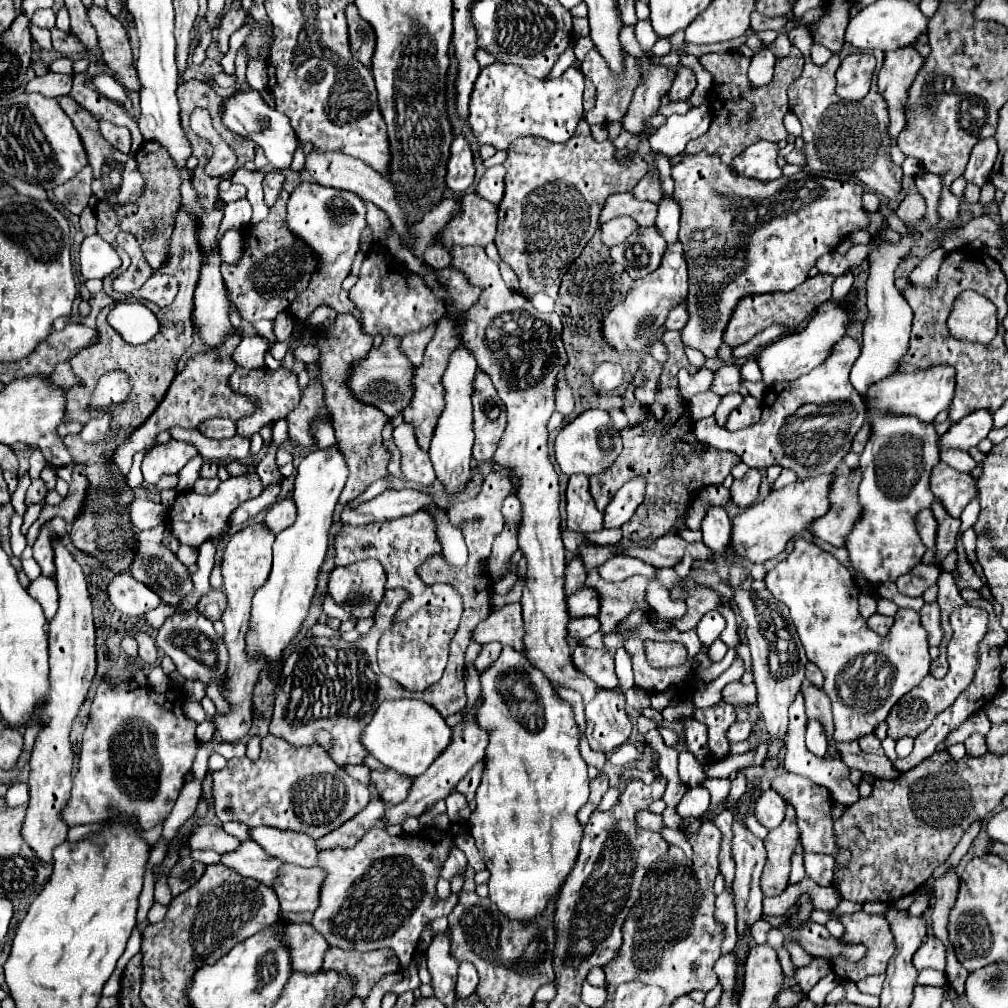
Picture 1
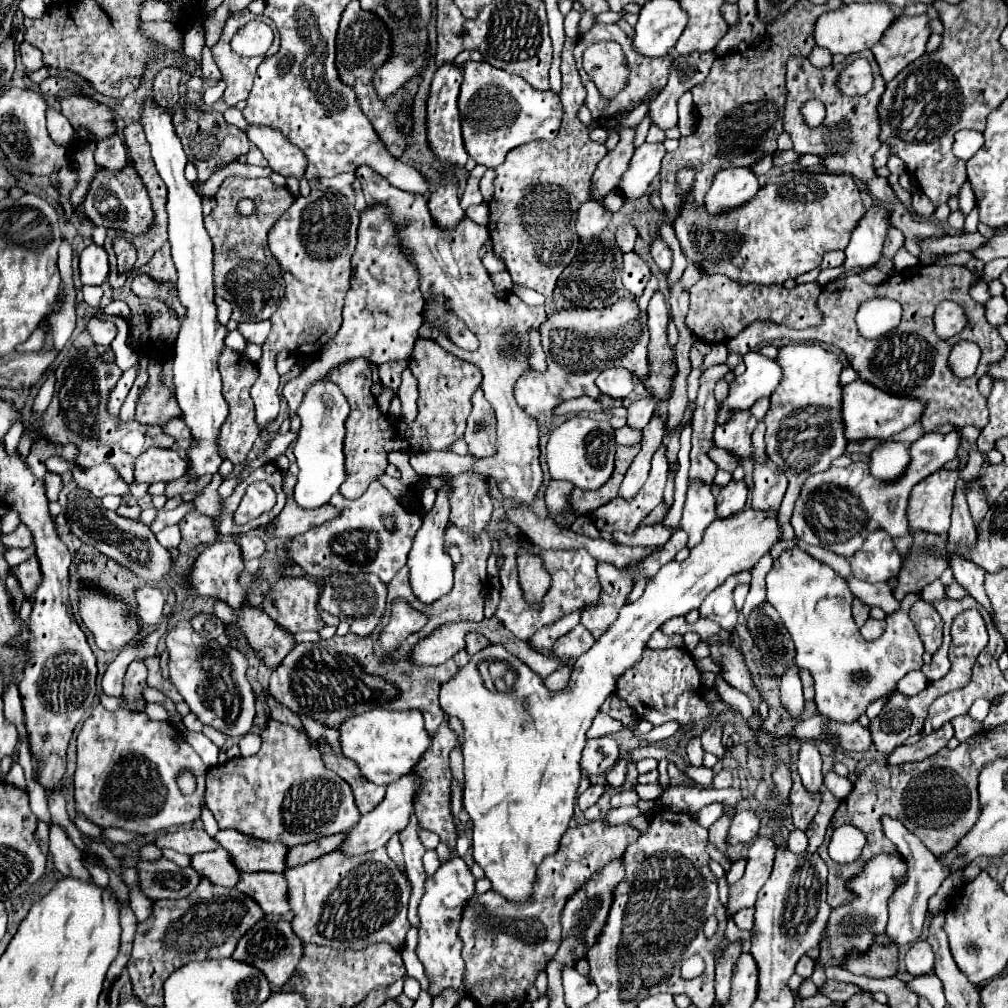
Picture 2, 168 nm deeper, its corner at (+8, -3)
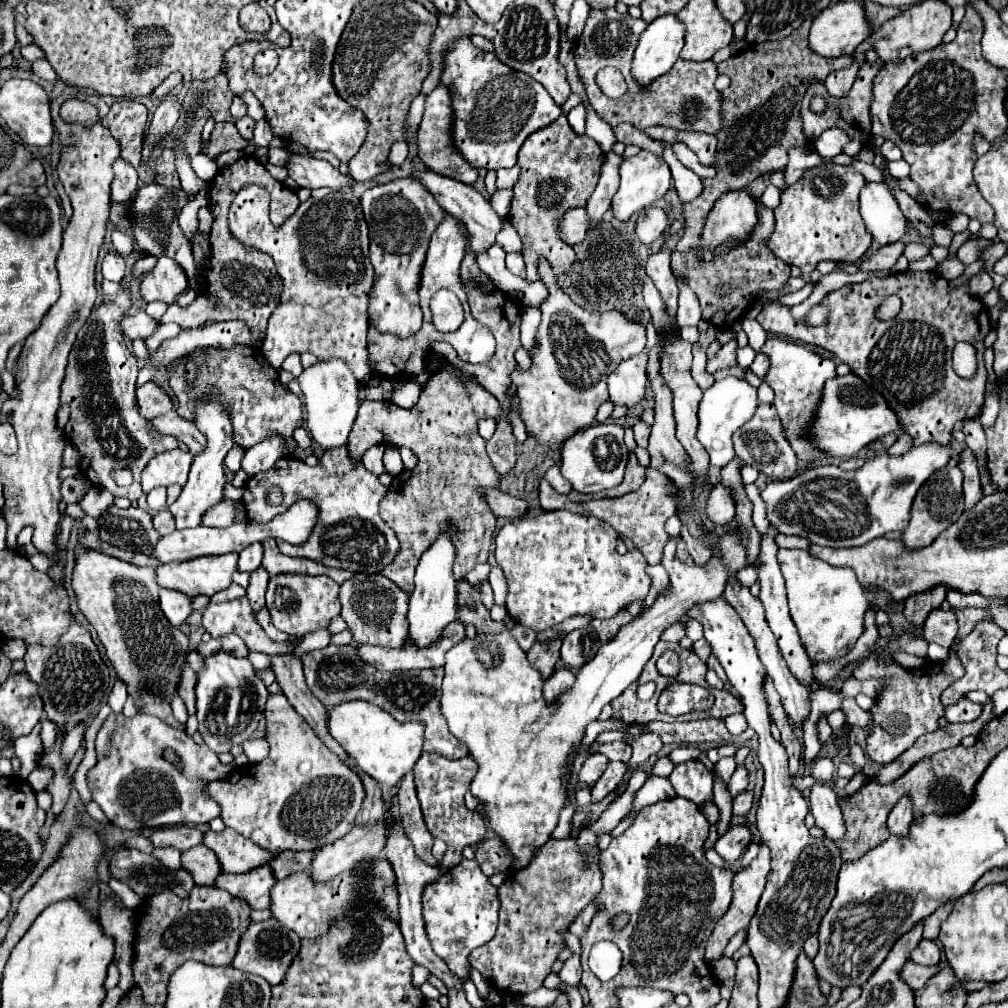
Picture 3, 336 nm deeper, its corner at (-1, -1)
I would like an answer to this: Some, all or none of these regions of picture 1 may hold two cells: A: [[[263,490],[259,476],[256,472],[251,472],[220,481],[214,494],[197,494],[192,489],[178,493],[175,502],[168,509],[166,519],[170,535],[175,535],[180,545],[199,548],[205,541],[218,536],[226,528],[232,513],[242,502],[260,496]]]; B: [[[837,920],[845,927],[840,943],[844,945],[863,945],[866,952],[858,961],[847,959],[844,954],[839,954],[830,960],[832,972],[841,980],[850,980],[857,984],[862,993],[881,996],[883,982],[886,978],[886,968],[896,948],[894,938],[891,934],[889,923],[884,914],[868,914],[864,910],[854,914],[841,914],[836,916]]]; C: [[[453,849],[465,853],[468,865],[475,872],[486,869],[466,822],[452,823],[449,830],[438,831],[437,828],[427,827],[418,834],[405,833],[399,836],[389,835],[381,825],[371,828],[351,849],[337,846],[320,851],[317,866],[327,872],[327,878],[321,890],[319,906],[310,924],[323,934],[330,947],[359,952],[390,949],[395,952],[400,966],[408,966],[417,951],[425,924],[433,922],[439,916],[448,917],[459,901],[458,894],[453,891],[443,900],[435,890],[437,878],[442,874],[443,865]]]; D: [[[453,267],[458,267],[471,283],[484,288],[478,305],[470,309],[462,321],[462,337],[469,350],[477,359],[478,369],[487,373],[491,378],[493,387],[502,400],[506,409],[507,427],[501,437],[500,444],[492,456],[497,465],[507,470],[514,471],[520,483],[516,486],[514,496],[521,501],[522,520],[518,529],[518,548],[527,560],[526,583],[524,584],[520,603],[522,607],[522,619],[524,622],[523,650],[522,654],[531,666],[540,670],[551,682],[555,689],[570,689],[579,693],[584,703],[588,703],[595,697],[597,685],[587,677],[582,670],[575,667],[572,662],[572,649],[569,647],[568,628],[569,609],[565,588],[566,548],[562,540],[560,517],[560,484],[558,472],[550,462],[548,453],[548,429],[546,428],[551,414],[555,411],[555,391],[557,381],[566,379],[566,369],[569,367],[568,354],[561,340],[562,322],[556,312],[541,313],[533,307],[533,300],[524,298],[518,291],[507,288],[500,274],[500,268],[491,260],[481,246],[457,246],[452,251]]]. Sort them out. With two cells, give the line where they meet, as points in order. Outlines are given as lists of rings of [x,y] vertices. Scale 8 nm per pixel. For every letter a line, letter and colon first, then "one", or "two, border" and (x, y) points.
A: one
B: two, border (885, 973), (865, 975), (856, 983)
C: one
D: one

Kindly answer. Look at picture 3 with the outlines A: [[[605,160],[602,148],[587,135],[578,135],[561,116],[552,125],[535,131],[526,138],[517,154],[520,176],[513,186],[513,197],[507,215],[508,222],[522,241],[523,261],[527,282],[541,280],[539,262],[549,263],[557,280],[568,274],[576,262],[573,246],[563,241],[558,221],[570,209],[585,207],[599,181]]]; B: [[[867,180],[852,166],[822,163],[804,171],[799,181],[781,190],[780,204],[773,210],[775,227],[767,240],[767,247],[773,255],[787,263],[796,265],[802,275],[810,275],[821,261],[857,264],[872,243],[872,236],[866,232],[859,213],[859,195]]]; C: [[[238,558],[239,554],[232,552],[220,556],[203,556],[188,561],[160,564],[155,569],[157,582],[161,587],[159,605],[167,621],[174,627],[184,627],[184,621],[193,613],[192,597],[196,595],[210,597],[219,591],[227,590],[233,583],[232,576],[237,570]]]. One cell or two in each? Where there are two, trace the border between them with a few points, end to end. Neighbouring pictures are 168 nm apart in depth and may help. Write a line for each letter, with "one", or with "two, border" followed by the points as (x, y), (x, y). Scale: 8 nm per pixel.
A: one
B: one
C: two, border (161, 588), (179, 590), (190, 598)

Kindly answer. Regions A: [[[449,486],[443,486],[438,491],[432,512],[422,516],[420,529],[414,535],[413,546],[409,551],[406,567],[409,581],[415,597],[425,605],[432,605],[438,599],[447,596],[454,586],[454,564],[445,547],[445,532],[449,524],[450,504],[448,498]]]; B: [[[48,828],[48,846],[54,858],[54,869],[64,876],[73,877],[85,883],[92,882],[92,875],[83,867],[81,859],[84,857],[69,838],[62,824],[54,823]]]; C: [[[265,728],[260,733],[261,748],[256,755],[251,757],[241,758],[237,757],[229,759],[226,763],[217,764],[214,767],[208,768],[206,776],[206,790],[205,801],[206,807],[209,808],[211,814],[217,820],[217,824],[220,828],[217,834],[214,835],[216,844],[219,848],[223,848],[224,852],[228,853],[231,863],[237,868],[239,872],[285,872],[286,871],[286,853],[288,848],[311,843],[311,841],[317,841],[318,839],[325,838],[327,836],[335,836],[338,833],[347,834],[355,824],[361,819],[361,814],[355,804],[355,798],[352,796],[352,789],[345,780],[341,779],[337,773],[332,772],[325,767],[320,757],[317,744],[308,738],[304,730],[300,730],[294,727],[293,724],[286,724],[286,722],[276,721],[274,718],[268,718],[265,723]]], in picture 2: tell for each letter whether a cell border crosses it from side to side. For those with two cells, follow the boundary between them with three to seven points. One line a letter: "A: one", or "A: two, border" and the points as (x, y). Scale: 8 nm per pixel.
A: one
B: one
C: two, border (220, 828), (233, 828), (255, 839), (278, 841), (288, 847)

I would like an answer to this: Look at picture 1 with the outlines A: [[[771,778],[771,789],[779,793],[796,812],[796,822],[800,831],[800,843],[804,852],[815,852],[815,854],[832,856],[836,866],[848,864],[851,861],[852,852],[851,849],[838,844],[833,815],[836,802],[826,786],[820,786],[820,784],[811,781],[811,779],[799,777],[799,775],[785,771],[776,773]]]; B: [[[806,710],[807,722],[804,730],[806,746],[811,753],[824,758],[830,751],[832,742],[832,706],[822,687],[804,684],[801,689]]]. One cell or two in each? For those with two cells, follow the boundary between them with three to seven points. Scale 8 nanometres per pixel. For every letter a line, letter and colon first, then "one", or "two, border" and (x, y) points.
A: one
B: two, border (807, 717), (816, 718), (819, 721), (825, 730), (828, 743)

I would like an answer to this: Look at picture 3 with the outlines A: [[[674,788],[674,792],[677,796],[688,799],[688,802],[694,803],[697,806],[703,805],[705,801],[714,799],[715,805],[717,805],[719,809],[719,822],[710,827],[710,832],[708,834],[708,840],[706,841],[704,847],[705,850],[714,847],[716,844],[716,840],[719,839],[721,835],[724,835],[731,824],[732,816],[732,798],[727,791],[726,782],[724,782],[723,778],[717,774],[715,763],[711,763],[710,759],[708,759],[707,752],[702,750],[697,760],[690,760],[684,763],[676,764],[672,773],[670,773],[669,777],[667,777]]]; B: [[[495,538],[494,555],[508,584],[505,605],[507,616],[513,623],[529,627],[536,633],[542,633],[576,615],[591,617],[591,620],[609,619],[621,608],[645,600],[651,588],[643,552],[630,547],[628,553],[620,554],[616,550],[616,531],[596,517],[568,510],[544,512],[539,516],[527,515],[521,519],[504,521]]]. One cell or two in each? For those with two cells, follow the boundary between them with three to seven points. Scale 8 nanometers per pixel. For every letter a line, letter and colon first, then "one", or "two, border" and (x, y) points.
A: two, border (697, 760), (702, 762), (711, 772), (713, 797)
B: one

